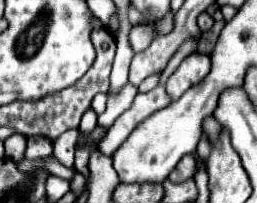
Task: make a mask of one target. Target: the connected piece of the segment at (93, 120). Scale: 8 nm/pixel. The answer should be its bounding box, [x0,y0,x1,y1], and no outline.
[79,107,97,134]

